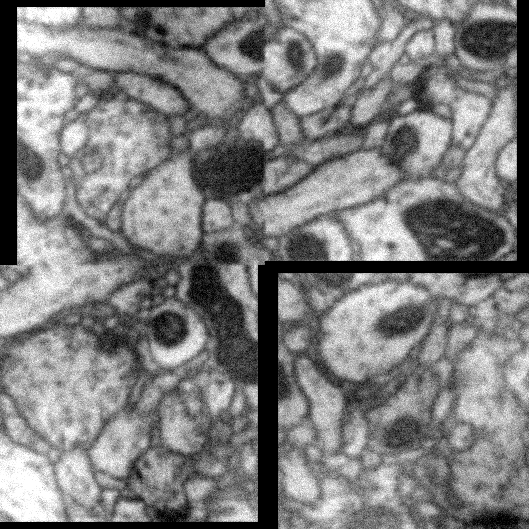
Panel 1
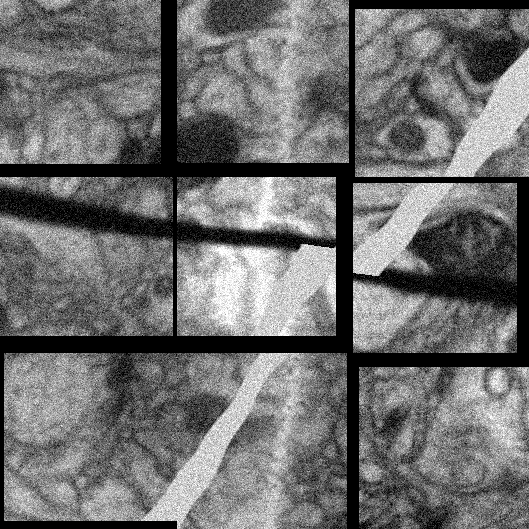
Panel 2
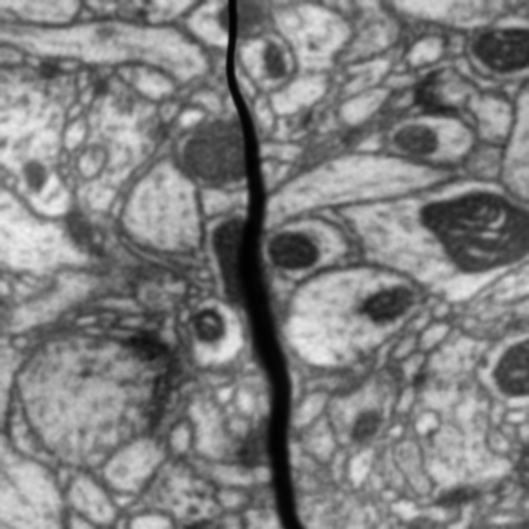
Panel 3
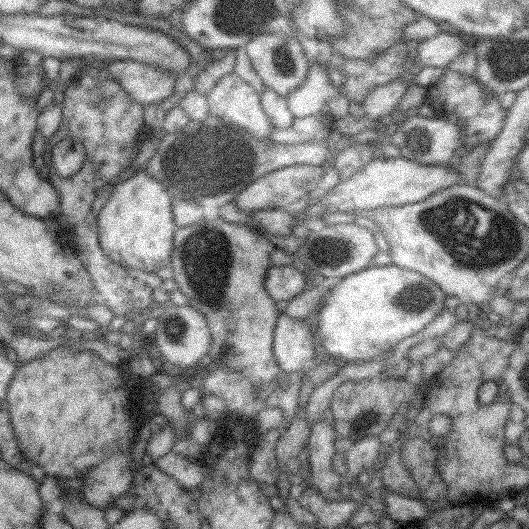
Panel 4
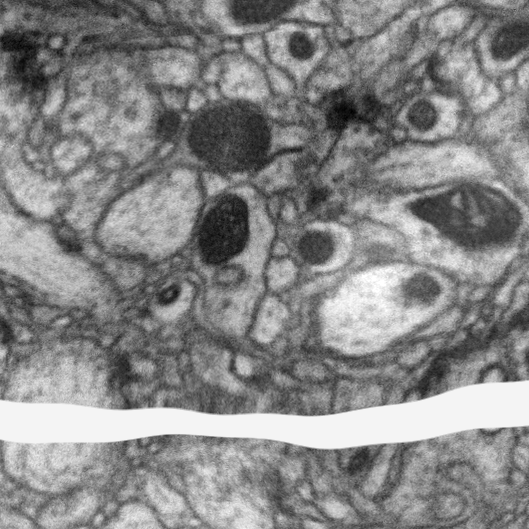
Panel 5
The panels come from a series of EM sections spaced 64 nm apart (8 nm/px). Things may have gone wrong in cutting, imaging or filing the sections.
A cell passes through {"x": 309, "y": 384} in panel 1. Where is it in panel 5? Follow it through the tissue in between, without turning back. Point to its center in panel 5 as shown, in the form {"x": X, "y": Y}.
{"x": 272, "y": 314}

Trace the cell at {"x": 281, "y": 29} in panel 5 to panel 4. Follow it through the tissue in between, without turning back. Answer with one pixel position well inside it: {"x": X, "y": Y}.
{"x": 280, "y": 62}

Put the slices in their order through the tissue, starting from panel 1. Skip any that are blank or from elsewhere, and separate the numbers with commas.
1, 3, 4, 2, 5

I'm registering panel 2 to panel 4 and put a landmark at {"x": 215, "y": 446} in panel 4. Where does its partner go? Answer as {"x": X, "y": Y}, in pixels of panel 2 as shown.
{"x": 191, "y": 435}

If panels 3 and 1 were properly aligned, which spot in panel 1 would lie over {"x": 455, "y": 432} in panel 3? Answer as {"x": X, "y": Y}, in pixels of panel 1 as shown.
{"x": 493, "y": 449}

